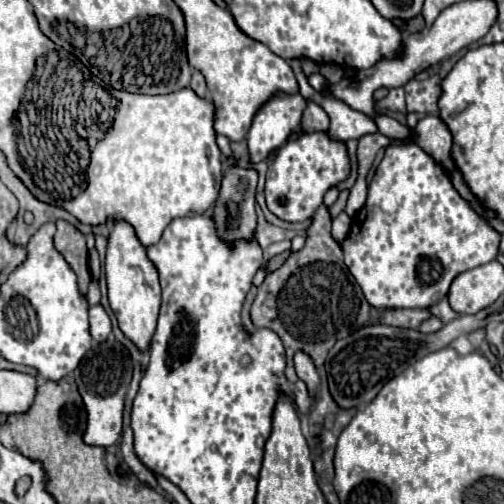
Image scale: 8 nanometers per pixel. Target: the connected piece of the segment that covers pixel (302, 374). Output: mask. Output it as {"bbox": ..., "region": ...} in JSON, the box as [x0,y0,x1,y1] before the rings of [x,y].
{"bbox":[295,350,319,394],"region":[[[299,350],[299,352],[295,354],[295,372],[297,372],[297,376],[309,386],[309,392],[315,394],[317,388],[319,388],[319,374],[317,374],[317,370],[315,370],[315,364],[313,364],[311,356],[305,354],[303,350]]]}

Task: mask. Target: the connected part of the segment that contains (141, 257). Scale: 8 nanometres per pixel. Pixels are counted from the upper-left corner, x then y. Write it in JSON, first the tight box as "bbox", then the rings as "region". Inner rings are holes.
{"bbox":[107,222,161,352],"region":[[[113,222],[113,232],[107,242],[107,288],[109,288],[109,304],[113,314],[117,316],[119,328],[141,352],[147,352],[151,346],[151,338],[157,324],[157,314],[161,306],[161,286],[157,278],[157,270],[149,262],[145,248],[137,242],[133,228],[127,222]]]}

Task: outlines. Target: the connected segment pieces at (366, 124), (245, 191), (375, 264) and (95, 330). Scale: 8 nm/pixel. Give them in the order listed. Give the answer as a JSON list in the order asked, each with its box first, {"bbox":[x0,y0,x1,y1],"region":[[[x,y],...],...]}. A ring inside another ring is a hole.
[{"bbox":[291,60,377,142],"region":[[[291,60],[291,66],[295,70],[295,78],[299,84],[299,94],[303,98],[311,98],[315,102],[319,102],[325,112],[331,118],[331,126],[327,130],[327,136],[331,140],[341,142],[343,140],[343,132],[359,132],[359,134],[375,134],[377,132],[377,124],[371,116],[351,110],[349,106],[345,106],[345,102],[337,102],[335,98],[325,98],[319,92],[315,92],[309,84],[305,74],[301,72],[301,62],[299,60]]]},{"bbox":[211,156,257,246],"region":[[[223,156],[223,178],[221,178],[221,190],[219,196],[211,208],[211,220],[215,222],[217,236],[233,246],[239,240],[255,240],[255,228],[257,228],[257,212],[255,212],[255,194],[257,194],[257,170],[255,168],[243,168],[237,160],[233,164],[225,164]]]},{"bbox":[341,146,501,308],"region":[[[387,146],[381,164],[375,170],[369,196],[359,214],[353,216],[351,230],[341,244],[345,264],[361,286],[367,302],[377,308],[429,308],[443,298],[451,282],[471,268],[491,262],[499,252],[501,234],[497,234],[451,186],[445,170],[419,146]]]},{"bbox":[89,304,111,342],"region":[[[101,304],[89,308],[89,326],[91,326],[91,338],[95,342],[105,342],[111,334],[111,320]]]}]

